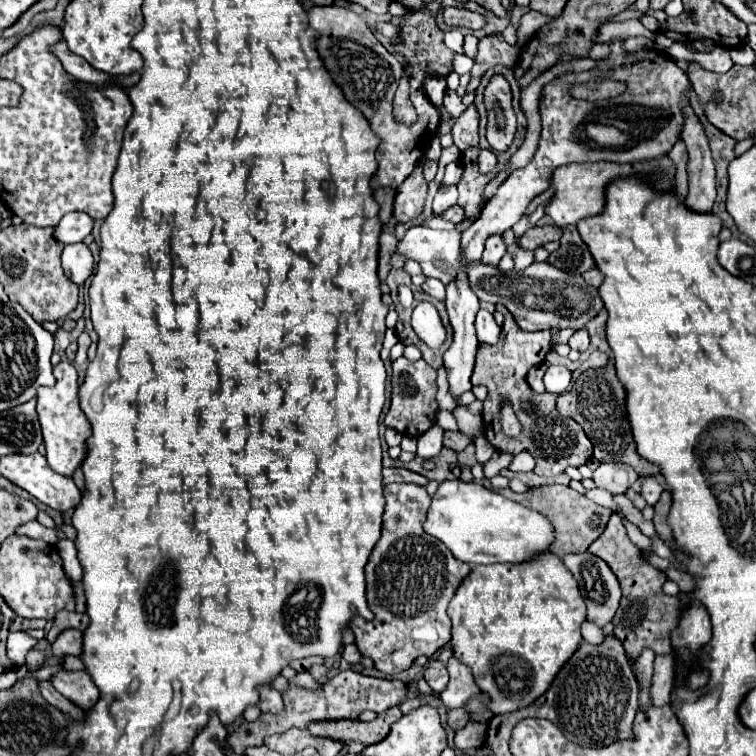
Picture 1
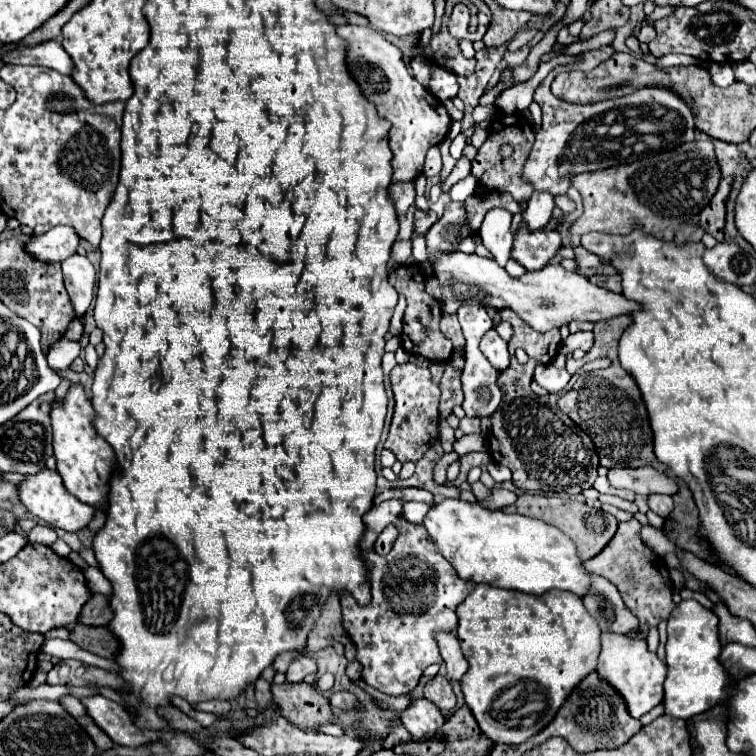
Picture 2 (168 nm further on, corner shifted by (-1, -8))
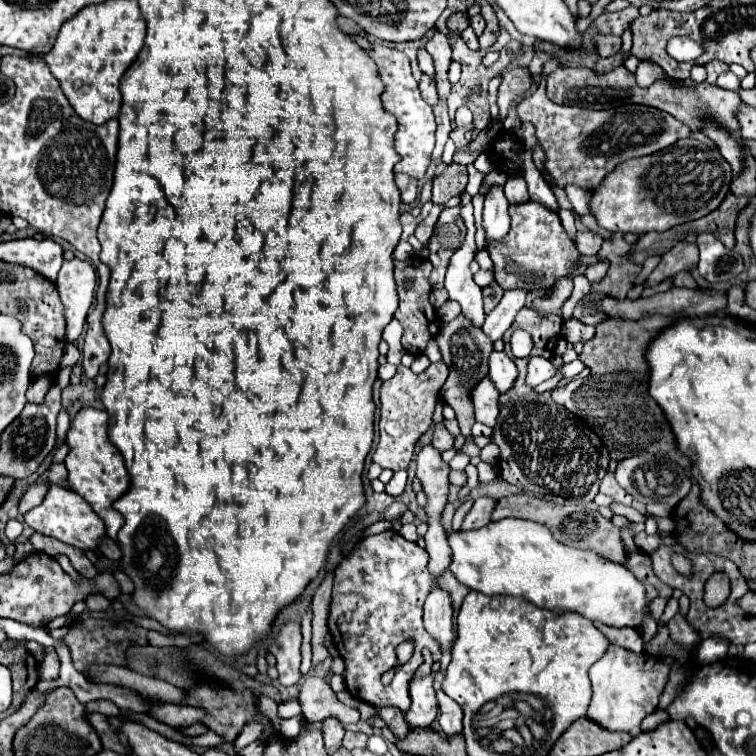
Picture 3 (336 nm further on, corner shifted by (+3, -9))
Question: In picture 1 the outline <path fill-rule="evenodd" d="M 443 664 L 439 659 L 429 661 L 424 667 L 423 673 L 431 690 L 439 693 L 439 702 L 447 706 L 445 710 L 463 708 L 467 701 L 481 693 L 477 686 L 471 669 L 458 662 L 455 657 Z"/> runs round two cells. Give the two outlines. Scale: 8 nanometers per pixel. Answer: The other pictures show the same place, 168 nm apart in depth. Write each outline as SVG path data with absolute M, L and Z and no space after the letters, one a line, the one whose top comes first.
M451 657L446 664L449 673L449 682L445 690L441 692L439 702L447 706L445 710L463 708L467 701L475 695L481 693L477 686L471 669L465 664L458 662L455 657Z
M439 659L429 661L424 667L423 673L423 677L427 681L427 684L431 686L431 690L439 694L445 690L450 676L443 662Z

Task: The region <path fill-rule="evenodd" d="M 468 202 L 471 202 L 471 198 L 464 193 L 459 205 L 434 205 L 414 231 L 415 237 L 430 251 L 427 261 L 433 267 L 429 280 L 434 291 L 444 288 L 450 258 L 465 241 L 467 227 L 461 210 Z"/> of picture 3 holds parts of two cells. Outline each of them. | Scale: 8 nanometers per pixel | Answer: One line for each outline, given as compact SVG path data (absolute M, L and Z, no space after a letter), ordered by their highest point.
M464 193L459 205L443 206L437 223L435 223L434 232L426 244L428 251L430 251L427 261L433 267L429 280L434 291L444 288L450 258L465 241L467 227L464 224L461 210L462 206L468 202L471 202L471 198Z
M434 205L433 208L430 209L428 215L424 217L424 220L418 224L415 229L416 231L414 231L414 235L416 235L415 237L417 237L424 246L428 244L430 236L432 236L432 233L434 232L434 226L442 212L442 208L443 206L441 205Z

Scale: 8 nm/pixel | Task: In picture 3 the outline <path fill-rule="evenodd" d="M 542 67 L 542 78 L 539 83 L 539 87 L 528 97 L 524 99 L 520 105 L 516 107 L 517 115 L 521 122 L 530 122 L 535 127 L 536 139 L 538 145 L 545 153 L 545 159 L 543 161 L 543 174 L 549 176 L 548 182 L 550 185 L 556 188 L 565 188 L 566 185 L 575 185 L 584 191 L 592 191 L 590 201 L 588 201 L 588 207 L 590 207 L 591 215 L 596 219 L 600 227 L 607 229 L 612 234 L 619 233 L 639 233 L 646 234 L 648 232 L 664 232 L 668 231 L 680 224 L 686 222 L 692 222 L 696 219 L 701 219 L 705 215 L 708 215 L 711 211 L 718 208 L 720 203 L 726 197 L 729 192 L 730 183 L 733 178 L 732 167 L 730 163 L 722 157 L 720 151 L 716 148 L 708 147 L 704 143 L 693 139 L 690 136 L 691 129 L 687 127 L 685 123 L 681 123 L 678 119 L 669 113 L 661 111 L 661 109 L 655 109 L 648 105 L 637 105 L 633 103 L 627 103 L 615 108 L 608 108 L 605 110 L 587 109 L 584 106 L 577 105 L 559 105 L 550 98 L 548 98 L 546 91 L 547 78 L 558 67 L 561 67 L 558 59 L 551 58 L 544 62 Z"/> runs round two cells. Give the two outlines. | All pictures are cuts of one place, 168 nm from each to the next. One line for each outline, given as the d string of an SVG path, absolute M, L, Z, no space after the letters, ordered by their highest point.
M551 58L544 62L542 78L539 87L520 105L516 107L517 115L521 122L530 122L535 127L538 145L545 153L543 161L543 174L549 176L548 182L556 188L565 188L566 185L575 185L584 191L591 191L601 183L604 176L610 173L616 166L624 161L634 158L652 155L657 151L666 149L680 139L690 136L691 129L685 123L669 113L655 109L648 105L627 103L615 108L605 110L587 109L577 105L559 105L548 98L546 91L547 78L558 67L561 67L558 59Z
M688 136L652 155L616 166L591 189L588 207L598 225L612 234L664 232L716 210L729 192L732 178L732 167L717 148Z

